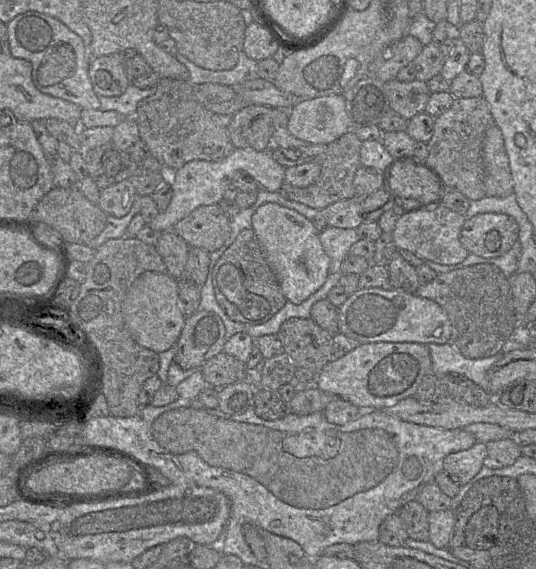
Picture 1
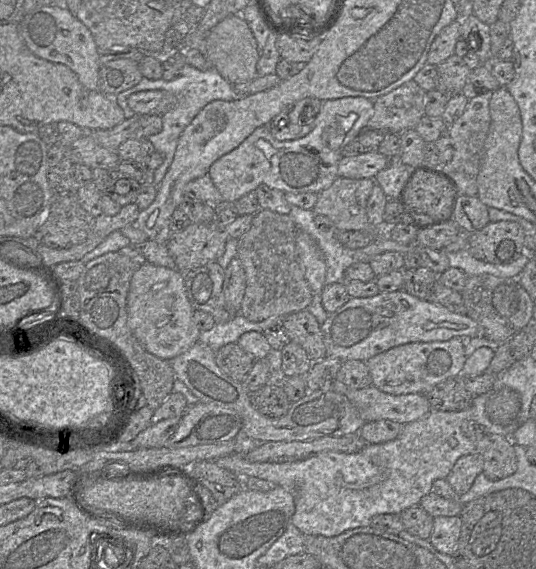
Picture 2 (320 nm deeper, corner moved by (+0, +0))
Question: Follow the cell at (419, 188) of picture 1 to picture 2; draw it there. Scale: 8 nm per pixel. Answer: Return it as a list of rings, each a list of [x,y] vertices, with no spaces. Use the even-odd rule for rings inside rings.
[[[418,171],[406,187],[403,197],[411,210],[433,219],[442,219],[451,213],[457,195],[452,180]]]

